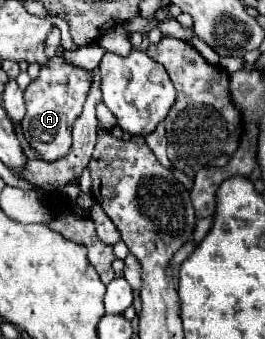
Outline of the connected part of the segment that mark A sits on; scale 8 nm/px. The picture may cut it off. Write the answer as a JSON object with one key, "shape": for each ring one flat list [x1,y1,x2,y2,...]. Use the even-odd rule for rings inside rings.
{"shape":[[53,57,51,63,47,67,43,67,39,79,31,81,31,85,25,89,27,115,21,121,21,129,23,129,27,143,45,161,57,161,69,151,71,127,73,127,75,119,81,115,91,81,93,81,91,71,77,67,77,65,73,65,61,57]]}

